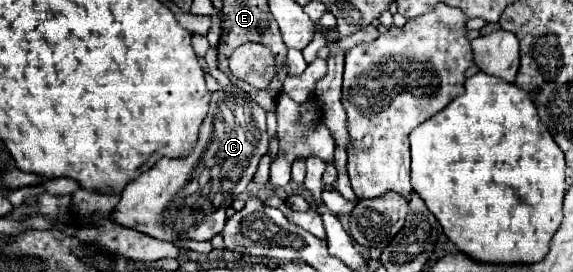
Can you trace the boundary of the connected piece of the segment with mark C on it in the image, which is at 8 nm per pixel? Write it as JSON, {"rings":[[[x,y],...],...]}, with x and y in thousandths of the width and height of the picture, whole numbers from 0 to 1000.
{"rings":[[[408,313],[384,324],[366,346],[366,404],[339,551],[321,581],[279,581],[258,632],[223,669],[195,787],[206,824],[276,882],[366,882],[391,838],[394,765],[429,699],[464,551],[457,390]]]}

